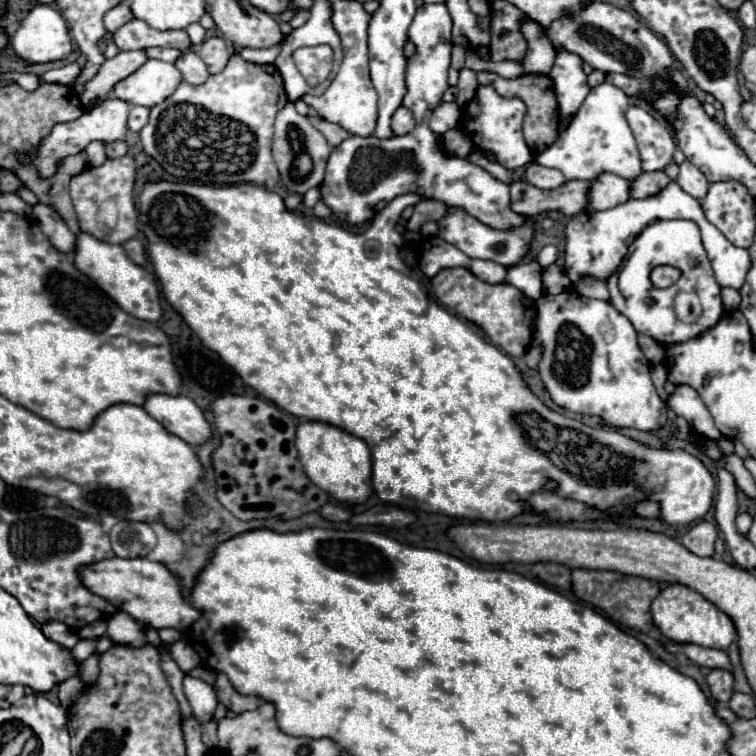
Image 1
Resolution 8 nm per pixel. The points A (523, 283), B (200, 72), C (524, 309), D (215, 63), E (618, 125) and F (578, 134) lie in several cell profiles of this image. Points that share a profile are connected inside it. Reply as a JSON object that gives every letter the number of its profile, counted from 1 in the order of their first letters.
{"A":1,"B":2,"C":3,"D":4,"E":5,"F":5}

